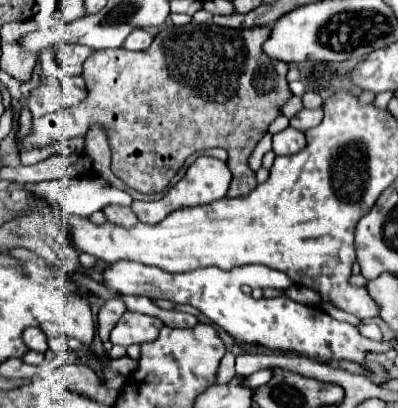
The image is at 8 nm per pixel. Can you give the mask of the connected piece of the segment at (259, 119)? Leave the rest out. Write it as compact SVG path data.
M192 21L184 27L166 27L154 37L146 51L126 51L124 47L94 51L84 61L82 69L88 97L78 107L62 111L62 115L52 113L34 119L34 131L30 137L26 137L26 141L22 141L20 151L86 135L90 125L102 123L110 135L114 175L140 193L160 193L169 185L187 157L202 151L204 147L222 147L228 151L228 167L232 171L228 197L248 195L256 187L256 177L248 169L246 159L268 131L268 125L280 115L280 107L292 97L286 83L288 63L270 59L262 51L262 43L268 37L270 27L228 29L214 23L198 25Z

